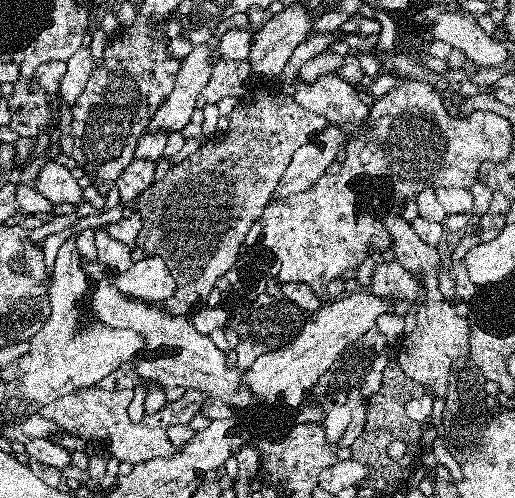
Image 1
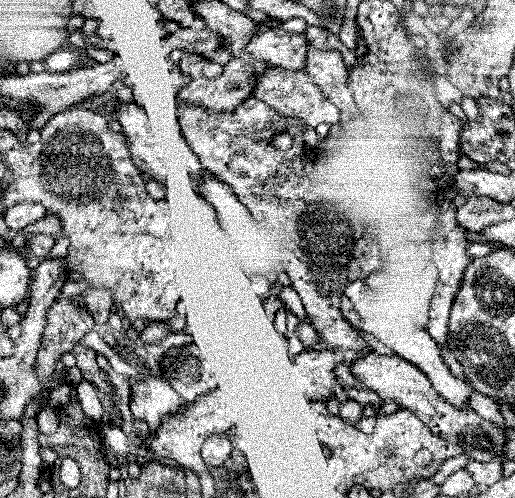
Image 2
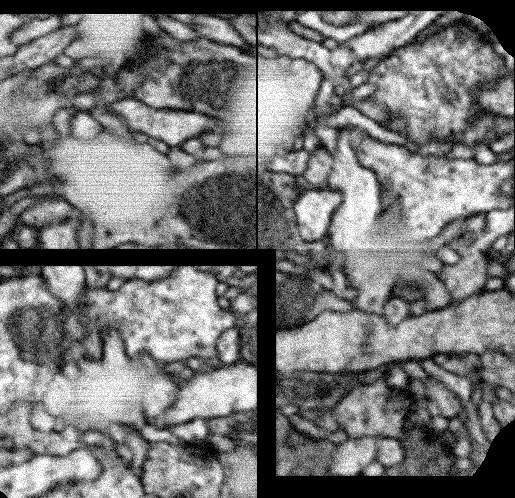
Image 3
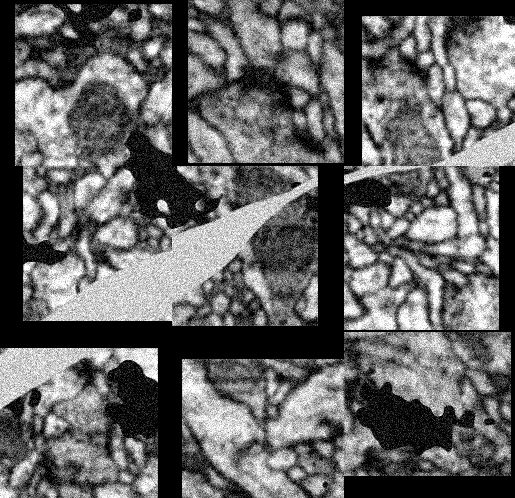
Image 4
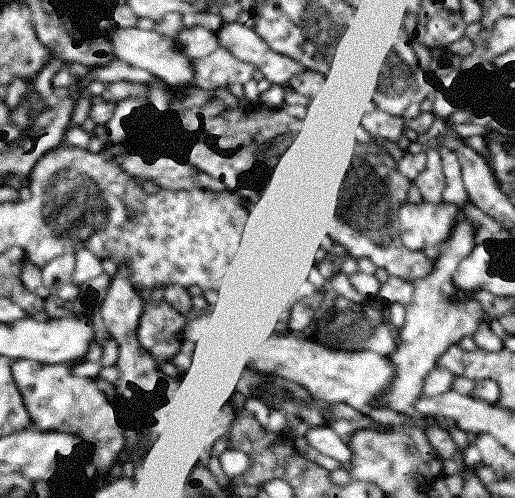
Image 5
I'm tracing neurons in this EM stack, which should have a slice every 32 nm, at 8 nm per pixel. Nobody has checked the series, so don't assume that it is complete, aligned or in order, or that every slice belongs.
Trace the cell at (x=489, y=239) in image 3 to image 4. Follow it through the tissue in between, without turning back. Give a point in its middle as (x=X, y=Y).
(x=446, y=457)

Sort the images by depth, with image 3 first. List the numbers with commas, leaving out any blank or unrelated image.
3, 4, 1, 5, 2

